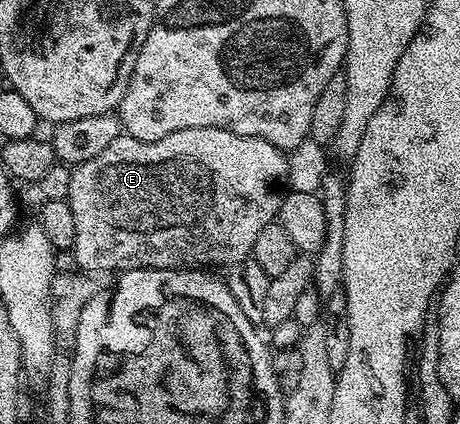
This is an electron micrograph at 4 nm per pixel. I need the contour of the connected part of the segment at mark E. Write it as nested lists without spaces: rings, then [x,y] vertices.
[[[198,127],[197,129],[177,129],[177,133],[169,133],[169,137],[161,137],[161,141],[137,141],[132,135],[123,133],[113,145],[97,153],[90,161],[74,164],[69,181],[67,204],[73,209],[73,222],[77,229],[77,237],[73,252],[77,259],[79,271],[83,273],[96,273],[95,271],[136,271],[152,267],[153,269],[215,269],[211,267],[230,268],[232,263],[239,263],[248,258],[251,253],[253,241],[257,241],[257,233],[265,229],[265,225],[276,222],[279,206],[283,200],[284,192],[279,186],[284,186],[287,177],[288,156],[269,141],[259,137],[245,137],[225,129],[216,127]]]

